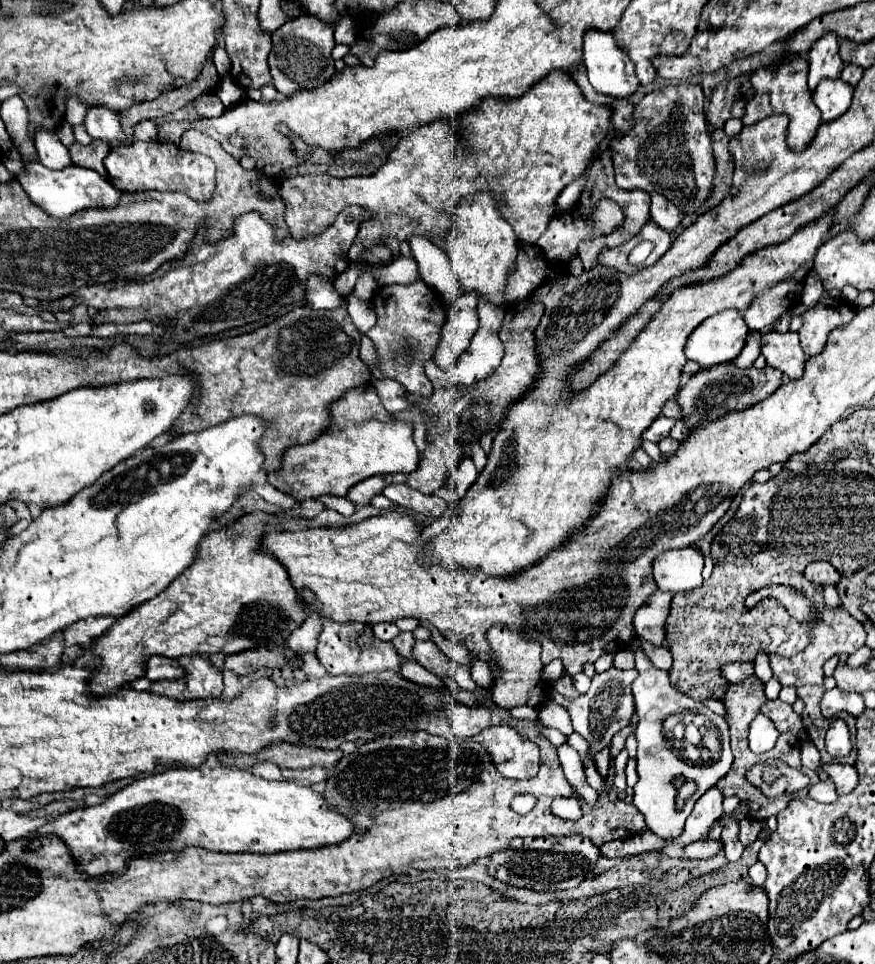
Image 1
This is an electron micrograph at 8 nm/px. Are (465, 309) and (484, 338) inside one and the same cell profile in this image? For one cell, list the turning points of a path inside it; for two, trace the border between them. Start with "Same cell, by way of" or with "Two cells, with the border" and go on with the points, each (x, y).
Two cells, with the border (447, 370), (467, 349), (472, 337), (478, 331), (480, 319), (477, 314), (477, 304), (480, 297)

